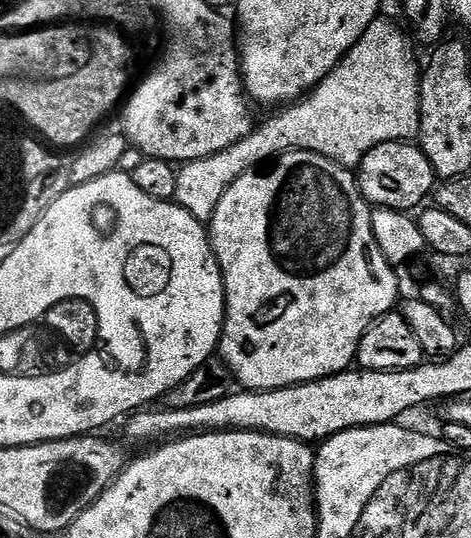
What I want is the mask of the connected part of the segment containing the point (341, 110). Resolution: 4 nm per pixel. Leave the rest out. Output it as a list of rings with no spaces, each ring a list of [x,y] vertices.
[[[379,17],[365,30],[361,40],[345,54],[337,68],[308,92],[307,97],[278,111],[281,112],[271,116],[262,127],[261,124],[254,126],[253,131],[243,137],[243,141],[235,141],[231,149],[223,149],[223,153],[180,164],[175,181],[175,201],[178,205],[187,209],[187,213],[191,213],[191,217],[195,217],[200,223],[208,224],[219,201],[223,201],[223,193],[227,193],[227,189],[231,189],[231,185],[235,185],[235,181],[239,181],[243,173],[268,164],[286,151],[319,153],[339,165],[356,169],[360,167],[363,157],[367,157],[367,153],[375,149],[375,145],[416,140],[421,129],[419,63],[417,67],[404,33],[395,24],[388,23],[385,17]]]

